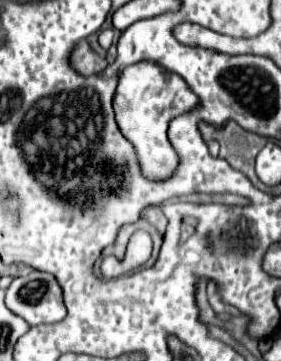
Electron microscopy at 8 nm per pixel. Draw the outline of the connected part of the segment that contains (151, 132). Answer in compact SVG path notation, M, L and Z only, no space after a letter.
M153 61L133 63L119 75L119 85L113 97L115 119L121 133L135 145L145 177L153 179L153 143L157 143L157 147L165 147L169 121L185 111L191 111L197 101L197 95L179 75Z

